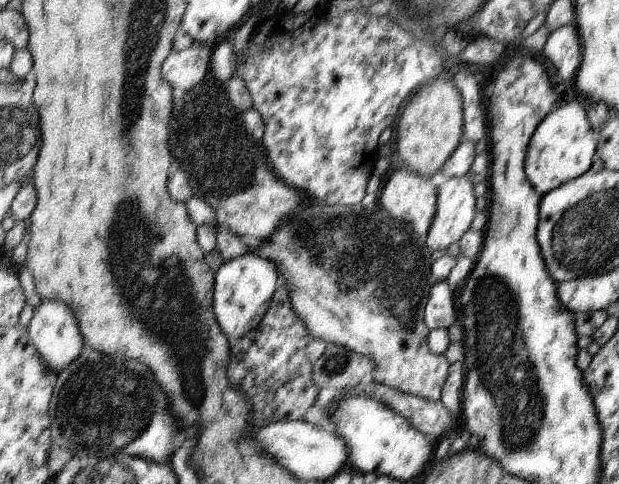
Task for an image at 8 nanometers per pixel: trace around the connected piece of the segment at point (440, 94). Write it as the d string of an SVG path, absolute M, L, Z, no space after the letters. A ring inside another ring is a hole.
M440 75L440 77L433 77L429 82L420 86L402 108L397 125L398 127L392 133L396 138L395 145L402 163L406 163L412 171L426 177L432 177L436 172L441 171L452 155L452 151L457 149L456 145L460 143L460 137L464 133L464 101L460 101L460 93L454 87L454 81L446 81Z

